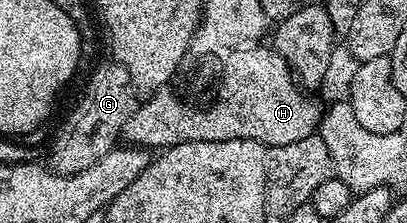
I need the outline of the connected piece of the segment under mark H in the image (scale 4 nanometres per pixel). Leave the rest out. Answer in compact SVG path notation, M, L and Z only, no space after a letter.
M273 47L252 49L241 48L238 58L233 60L232 71L226 72L222 101L218 101L210 113L194 113L194 109L186 109L186 101L178 97L173 89L163 87L149 94L143 100L146 102L135 108L132 119L128 119L122 129L122 137L130 140L127 142L131 146L161 151L185 141L252 139L273 147L300 143L300 139L315 136L319 132L323 106L305 97L307 94L296 80L290 64Z

